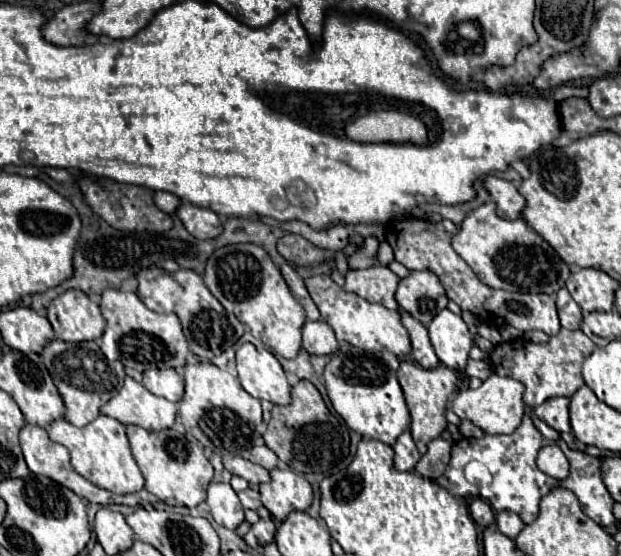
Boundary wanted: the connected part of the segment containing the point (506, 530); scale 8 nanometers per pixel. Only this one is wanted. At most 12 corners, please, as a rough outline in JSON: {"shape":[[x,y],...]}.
{"shape":[[498,512],[496,526],[508,536],[516,538],[524,528],[518,514]]}

